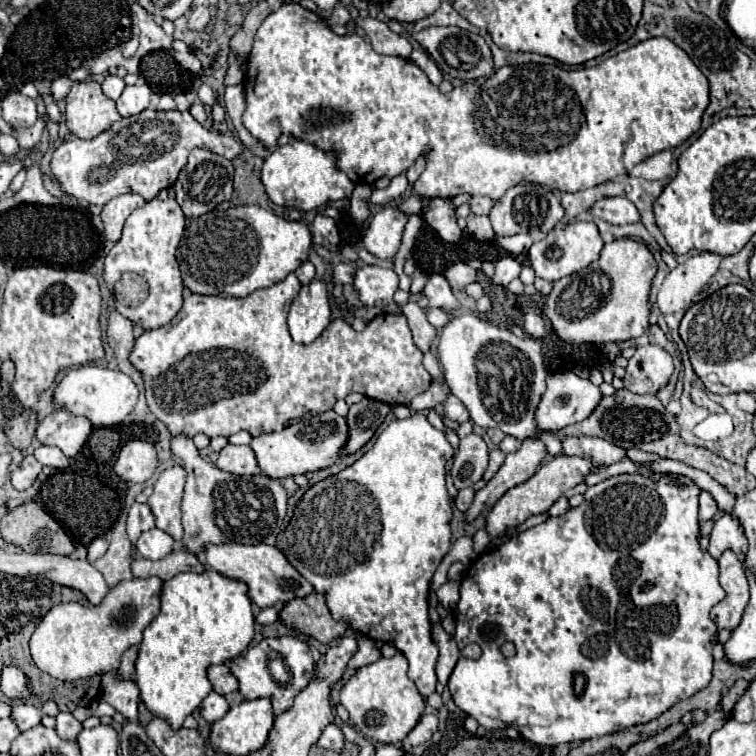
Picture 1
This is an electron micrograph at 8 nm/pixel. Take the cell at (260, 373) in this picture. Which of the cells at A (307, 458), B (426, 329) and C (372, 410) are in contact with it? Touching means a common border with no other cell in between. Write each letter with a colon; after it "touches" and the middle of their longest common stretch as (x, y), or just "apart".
A: touches (292, 420)
B: touches (411, 331)
C: touches (378, 400)

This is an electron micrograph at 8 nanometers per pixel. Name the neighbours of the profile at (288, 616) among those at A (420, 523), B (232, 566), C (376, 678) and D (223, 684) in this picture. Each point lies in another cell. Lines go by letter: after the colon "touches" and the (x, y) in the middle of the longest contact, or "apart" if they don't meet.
A: touches (329, 610)
B: touches (300, 597)
C: apart
D: apart

